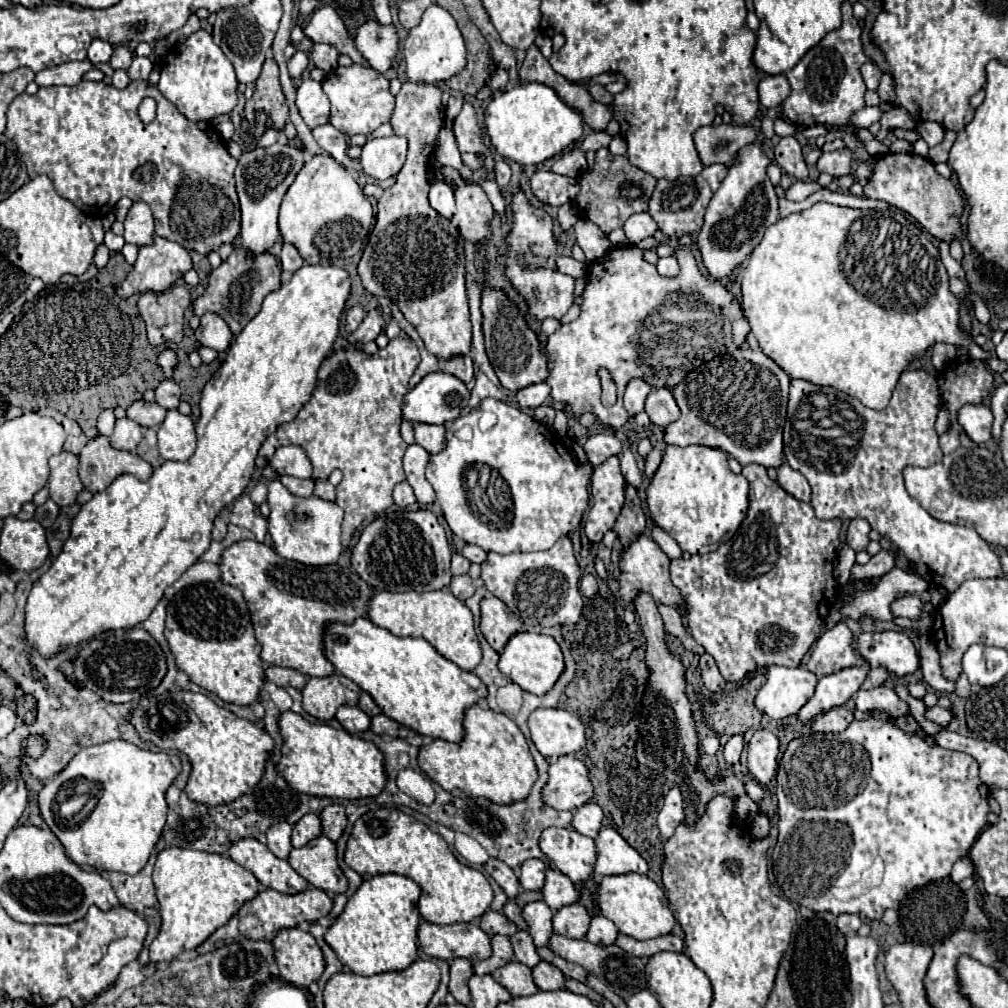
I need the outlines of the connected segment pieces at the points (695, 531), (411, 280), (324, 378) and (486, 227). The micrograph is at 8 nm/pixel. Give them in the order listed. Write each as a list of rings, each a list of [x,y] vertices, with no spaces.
[[[692,444],[692,446],[684,446],[684,448],[682,446],[666,448],[666,452],[662,456],[662,464],[660,464],[658,472],[654,474],[646,492],[648,492],[648,508],[650,508],[652,520],[664,532],[668,532],[680,544],[680,548],[684,552],[706,554],[706,552],[714,552],[722,542],[726,542],[730,536],[734,536],[734,532],[746,518],[748,504],[750,504],[748,490],[750,490],[748,480],[742,474],[734,474],[730,470],[724,450],[702,446],[702,444]]]
[[[404,82],[396,96],[390,124],[394,134],[408,138],[408,160],[398,172],[396,184],[386,188],[378,200],[376,226],[358,264],[358,276],[370,294],[388,296],[398,304],[406,320],[420,332],[430,354],[438,360],[450,360],[470,354],[472,328],[464,288],[464,240],[458,232],[450,232],[450,222],[428,204],[428,162],[444,120],[440,100],[442,90],[422,82]]]
[[[398,336],[398,338],[392,338],[392,340],[388,342],[388,346],[382,348],[382,350],[378,350],[376,354],[366,354],[366,352],[358,350],[356,346],[346,346],[346,348],[336,348],[336,350],[332,350],[332,352],[322,360],[322,364],[320,364],[320,368],[318,368],[318,382],[316,382],[316,388],[314,388],[314,394],[312,394],[310,402],[302,408],[302,412],[298,412],[296,420],[292,420],[292,422],[288,422],[288,424],[282,424],[274,434],[270,434],[270,436],[266,438],[266,442],[262,444],[260,452],[258,452],[264,460],[270,460],[270,458],[274,456],[274,450],[278,450],[280,446],[300,444],[300,446],[306,450],[306,454],[310,456],[310,460],[312,460],[314,478],[330,476],[332,470],[342,470],[344,478],[342,478],[342,482],[336,486],[336,504],[338,504],[340,508],[344,508],[344,512],[346,512],[346,514],[344,514],[344,524],[342,524],[342,544],[344,544],[344,548],[348,548],[348,544],[352,542],[356,530],[358,530],[364,522],[370,522],[374,516],[380,516],[380,514],[384,514],[386,510],[392,508],[392,504],[394,504],[394,500],[392,500],[392,488],[394,488],[396,484],[400,484],[400,482],[406,480],[406,474],[404,474],[404,468],[402,468],[402,458],[404,458],[404,452],[406,452],[408,444],[406,444],[406,442],[402,440],[402,436],[400,436],[400,422],[402,422],[402,412],[400,412],[400,410],[402,410],[402,398],[404,398],[406,392],[408,392],[408,382],[410,382],[414,370],[418,368],[418,364],[420,364],[420,352],[418,352],[416,342],[410,340],[410,338],[400,338],[400,336]]]
[[[460,186],[454,190],[456,214],[452,218],[458,224],[460,234],[474,246],[484,244],[490,238],[490,222],[494,218],[492,204],[480,186]]]

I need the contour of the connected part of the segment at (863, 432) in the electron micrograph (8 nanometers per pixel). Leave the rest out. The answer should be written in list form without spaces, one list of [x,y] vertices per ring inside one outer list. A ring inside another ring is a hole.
[[[906,370],[902,372],[896,390],[892,394],[890,404],[882,412],[874,412],[866,408],[860,400],[838,392],[834,388],[816,386],[806,380],[790,382],[790,402],[788,402],[788,418],[784,426],[784,456],[786,462],[802,472],[812,486],[812,508],[820,520],[854,520],[864,518],[870,522],[874,530],[882,536],[890,538],[894,546],[902,550],[902,554],[914,564],[916,574],[920,574],[928,584],[936,584],[952,594],[962,582],[970,578],[1004,578],[998,554],[980,538],[980,534],[970,526],[948,524],[932,518],[920,504],[914,500],[906,488],[902,470],[906,466],[932,466],[942,460],[942,450],[936,434],[936,414],[940,406],[940,386],[936,376],[924,370]]]

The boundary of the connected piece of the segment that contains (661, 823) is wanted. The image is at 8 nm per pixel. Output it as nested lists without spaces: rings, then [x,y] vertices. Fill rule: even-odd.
[[[674,786],[666,798],[664,798],[664,808],[658,814],[658,828],[660,828],[660,836],[662,840],[668,840],[674,830],[678,828],[678,824],[684,822],[684,798],[678,786]]]

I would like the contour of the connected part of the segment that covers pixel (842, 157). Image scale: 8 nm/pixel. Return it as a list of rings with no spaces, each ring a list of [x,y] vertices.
[[[842,148],[842,150],[836,150],[836,152],[824,152],[820,158],[818,158],[818,172],[826,172],[830,176],[844,176],[850,172],[850,164],[852,164],[852,156],[850,156],[850,150]]]

